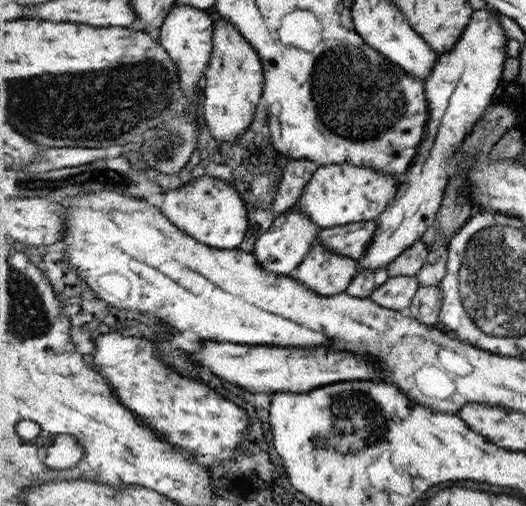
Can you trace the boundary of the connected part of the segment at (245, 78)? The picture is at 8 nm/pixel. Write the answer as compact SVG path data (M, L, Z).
M221 16L215 30L214 56L210 60L210 68L206 72L205 80L205 108L208 118L208 128L211 134L221 144L231 142L236 144L242 140L250 127L256 108L263 98L263 85L266 83L266 74L263 62L255 47L247 40L240 28Z

